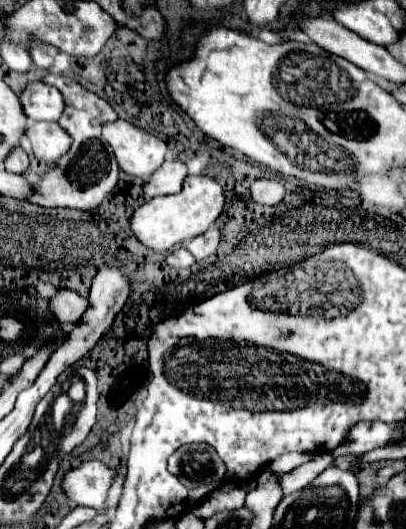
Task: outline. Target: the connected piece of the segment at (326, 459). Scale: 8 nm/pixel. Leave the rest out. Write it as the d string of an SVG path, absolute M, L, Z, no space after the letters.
M330 452L317 454L315 459L303 464L291 472L286 472L280 476L280 488L286 494L302 490L327 467L332 466L334 456Z

